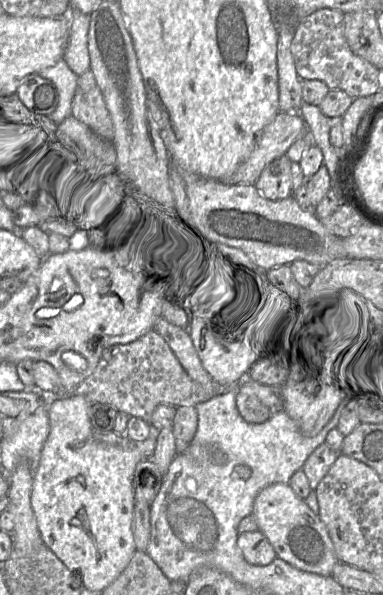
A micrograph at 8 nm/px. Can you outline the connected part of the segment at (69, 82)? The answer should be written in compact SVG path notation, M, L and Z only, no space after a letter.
M60 59L54 66L43 69L29 77L29 79L33 78L45 79L56 92L57 110L50 125L52 130L68 123L70 121L69 108L77 90L78 76L69 69L64 59Z

